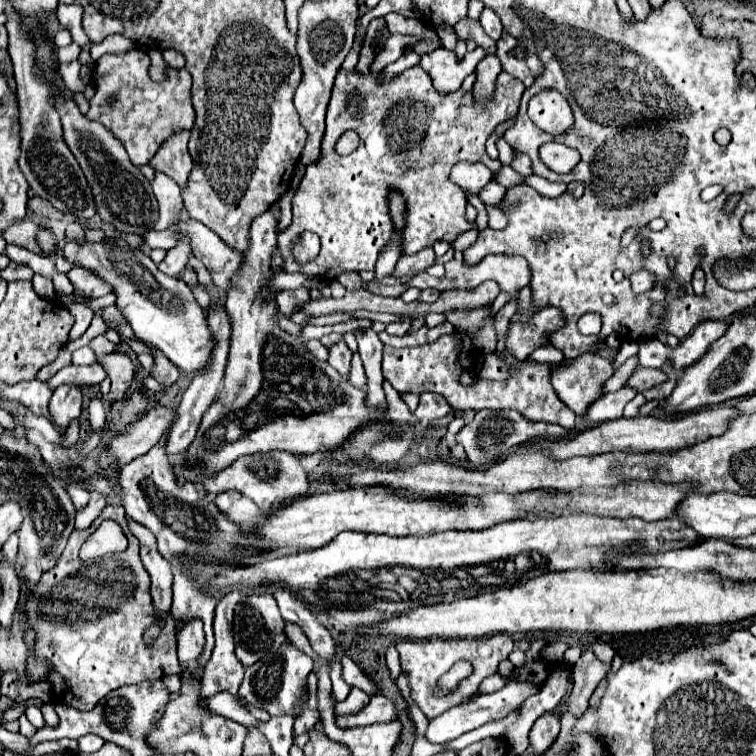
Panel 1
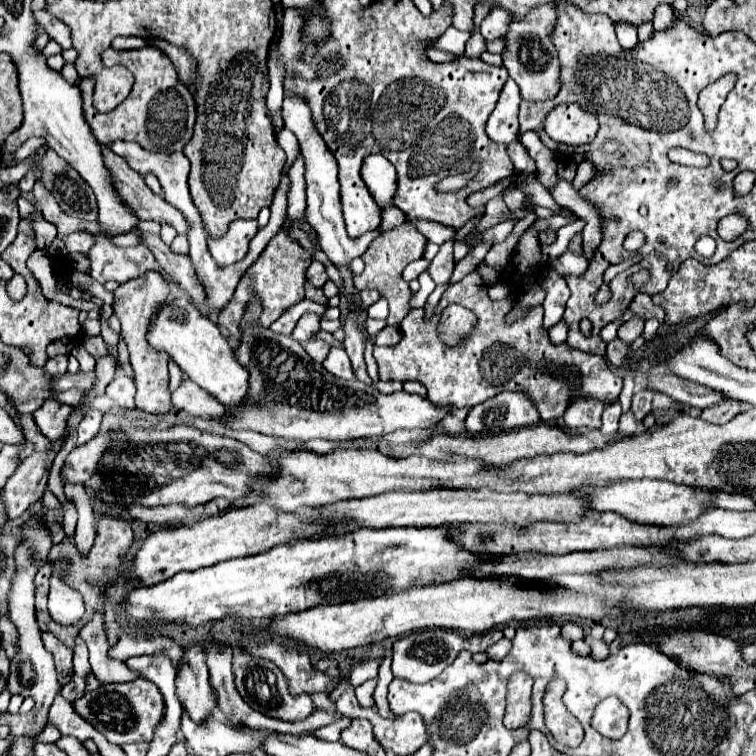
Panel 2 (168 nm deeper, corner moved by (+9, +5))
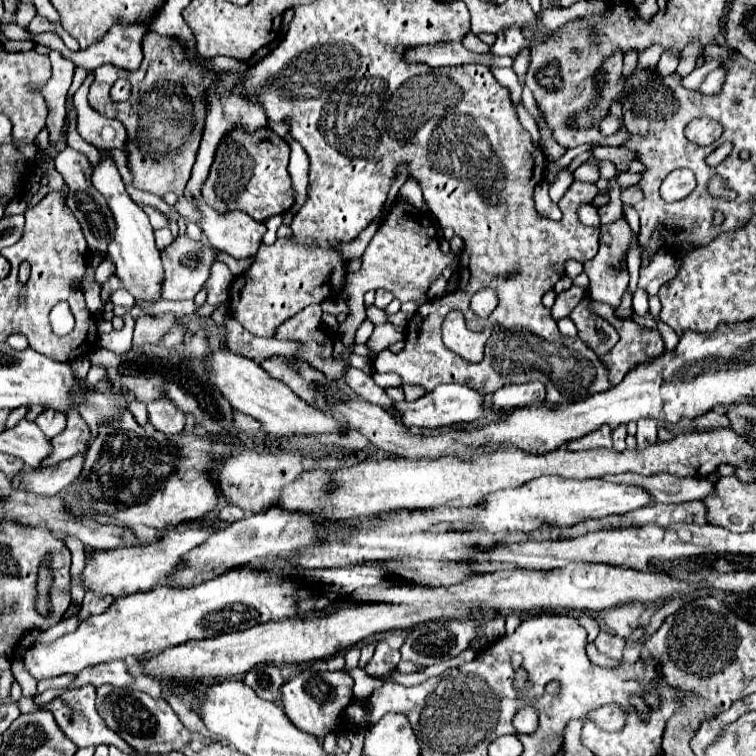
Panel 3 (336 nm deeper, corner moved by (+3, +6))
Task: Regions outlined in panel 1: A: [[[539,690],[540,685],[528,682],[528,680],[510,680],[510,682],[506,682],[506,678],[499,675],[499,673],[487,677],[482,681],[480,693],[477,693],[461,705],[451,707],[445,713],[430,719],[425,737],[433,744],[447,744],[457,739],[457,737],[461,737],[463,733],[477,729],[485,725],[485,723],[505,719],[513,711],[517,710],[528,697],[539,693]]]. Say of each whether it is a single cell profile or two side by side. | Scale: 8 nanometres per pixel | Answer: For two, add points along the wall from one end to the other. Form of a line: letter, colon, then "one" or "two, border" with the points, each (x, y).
A: two, border (506, 682), (503, 686), (490, 693), (480, 692)

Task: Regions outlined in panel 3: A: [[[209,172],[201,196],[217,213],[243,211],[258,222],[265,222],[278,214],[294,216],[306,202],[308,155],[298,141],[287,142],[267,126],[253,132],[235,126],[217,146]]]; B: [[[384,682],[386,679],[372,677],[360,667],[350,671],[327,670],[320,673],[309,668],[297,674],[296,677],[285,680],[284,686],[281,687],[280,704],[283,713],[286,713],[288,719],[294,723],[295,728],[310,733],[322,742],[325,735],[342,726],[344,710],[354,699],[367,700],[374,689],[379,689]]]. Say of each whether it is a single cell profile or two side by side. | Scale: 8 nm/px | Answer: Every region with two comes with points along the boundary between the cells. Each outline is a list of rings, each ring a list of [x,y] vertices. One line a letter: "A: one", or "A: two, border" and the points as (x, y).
A: two, border (289, 142), (290, 152), (286, 169), (293, 191), (293, 202), (287, 209), (287, 213)
B: two, border (345, 671), (353, 679), (351, 693), (354, 698)

